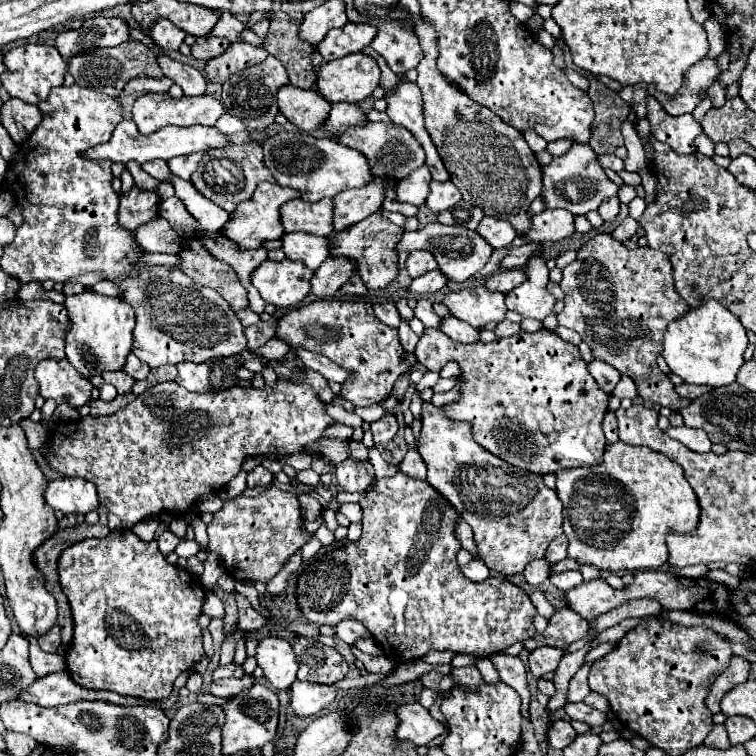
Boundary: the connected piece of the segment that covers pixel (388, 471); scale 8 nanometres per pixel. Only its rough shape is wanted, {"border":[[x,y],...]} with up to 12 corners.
{"border":[[368,449],[368,457],[376,469],[376,479],[392,477],[398,467],[388,465],[376,451]]}

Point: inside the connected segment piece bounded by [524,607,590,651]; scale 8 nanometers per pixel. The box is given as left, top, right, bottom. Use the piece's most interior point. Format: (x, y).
(565, 627)

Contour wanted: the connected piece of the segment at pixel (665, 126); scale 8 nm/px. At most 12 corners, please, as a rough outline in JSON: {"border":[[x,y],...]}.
{"border":[[652,95],[652,137],[676,153],[694,153],[702,127],[690,113],[672,117]]}

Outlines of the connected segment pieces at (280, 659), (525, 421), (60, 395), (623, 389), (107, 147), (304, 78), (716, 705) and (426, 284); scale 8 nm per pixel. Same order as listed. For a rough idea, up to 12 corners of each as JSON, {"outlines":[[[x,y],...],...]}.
{"outlines":[[[264,637],[256,651],[268,683],[288,691],[298,661],[282,637]],[[554,331],[414,355],[442,409],[538,475],[602,463],[610,395]],[[68,359],[36,367],[40,395],[72,407],[90,401],[92,383]],[[622,375],[614,389],[614,397],[634,399],[636,385],[630,377]],[[124,119],[108,143],[80,155],[88,161],[146,163],[218,149],[214,127],[168,125],[140,135]],[[302,15],[270,19],[264,49],[290,83],[312,89],[312,47],[298,37]],[[732,657],[728,669],[712,683],[706,707],[720,711],[720,699],[730,687],[744,683],[750,663]],[[434,269],[414,279],[410,293],[436,293],[448,279]]]}

